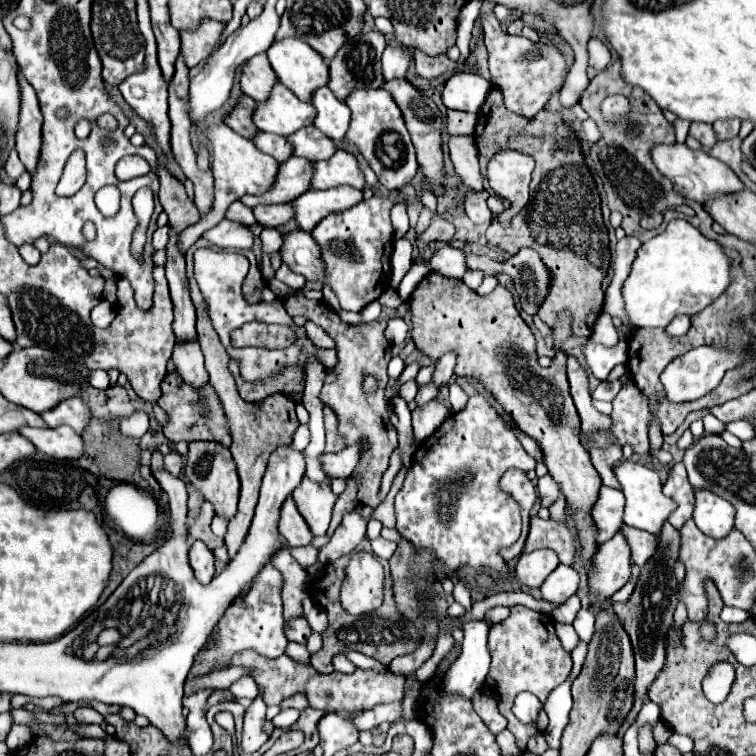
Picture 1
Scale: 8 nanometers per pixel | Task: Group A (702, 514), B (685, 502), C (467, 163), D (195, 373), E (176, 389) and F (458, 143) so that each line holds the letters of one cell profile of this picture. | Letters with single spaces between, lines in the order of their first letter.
A
B
C F
D
E

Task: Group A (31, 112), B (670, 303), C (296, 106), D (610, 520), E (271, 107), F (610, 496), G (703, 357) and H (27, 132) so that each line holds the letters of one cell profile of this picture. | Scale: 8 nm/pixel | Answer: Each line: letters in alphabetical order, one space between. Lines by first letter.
A H
B
C E
D F
G

